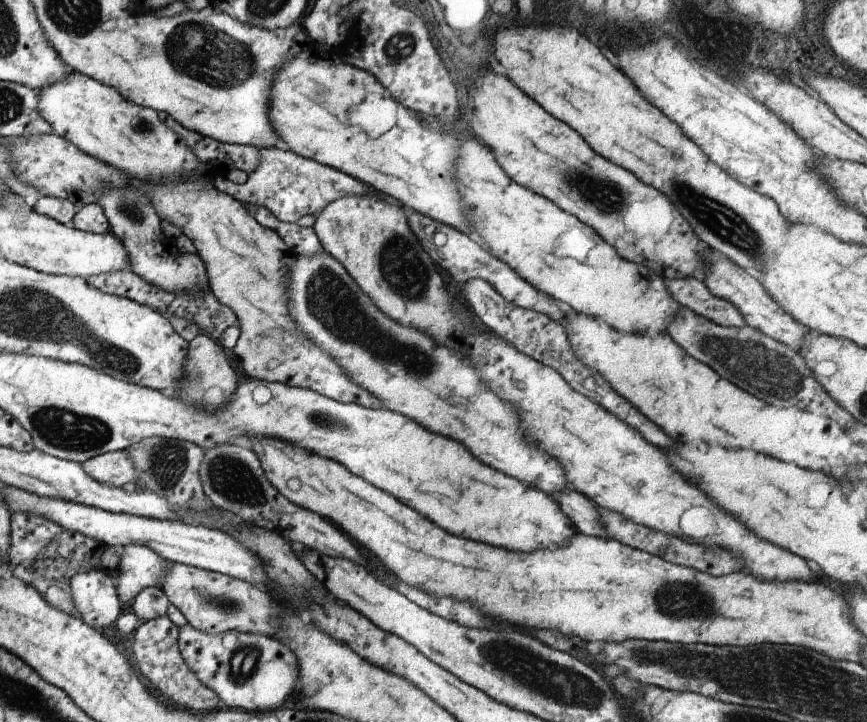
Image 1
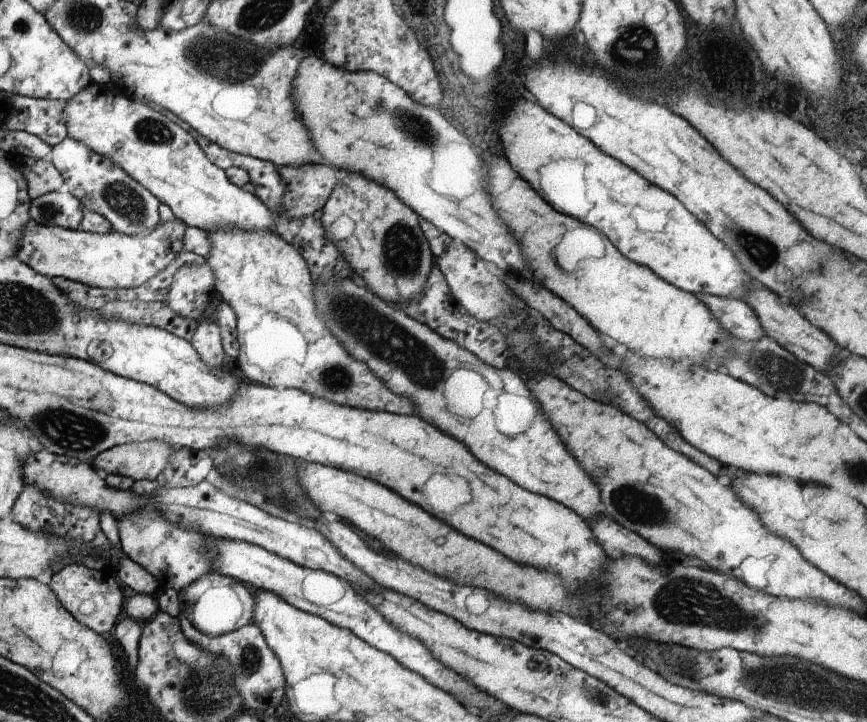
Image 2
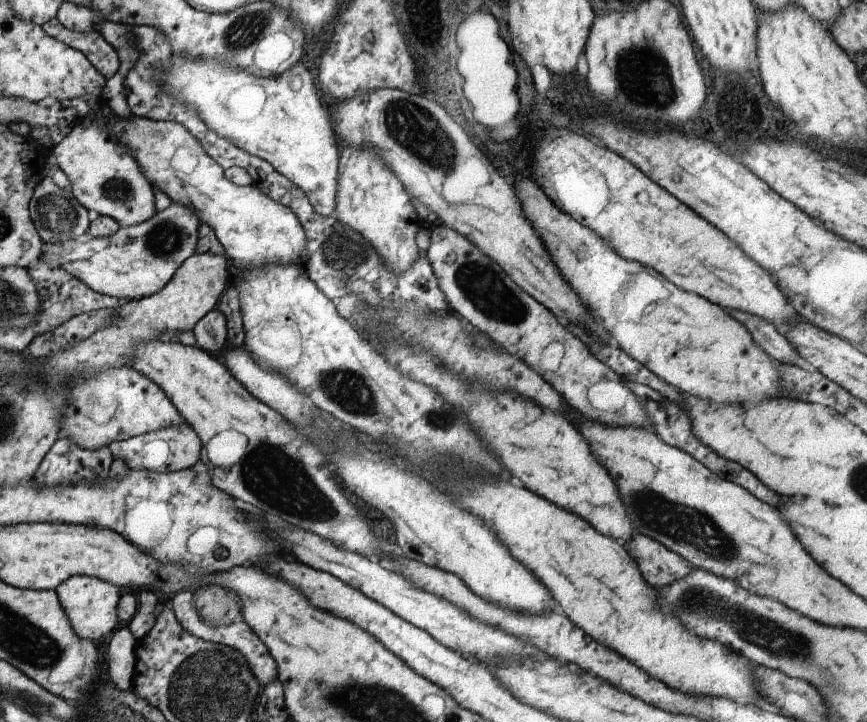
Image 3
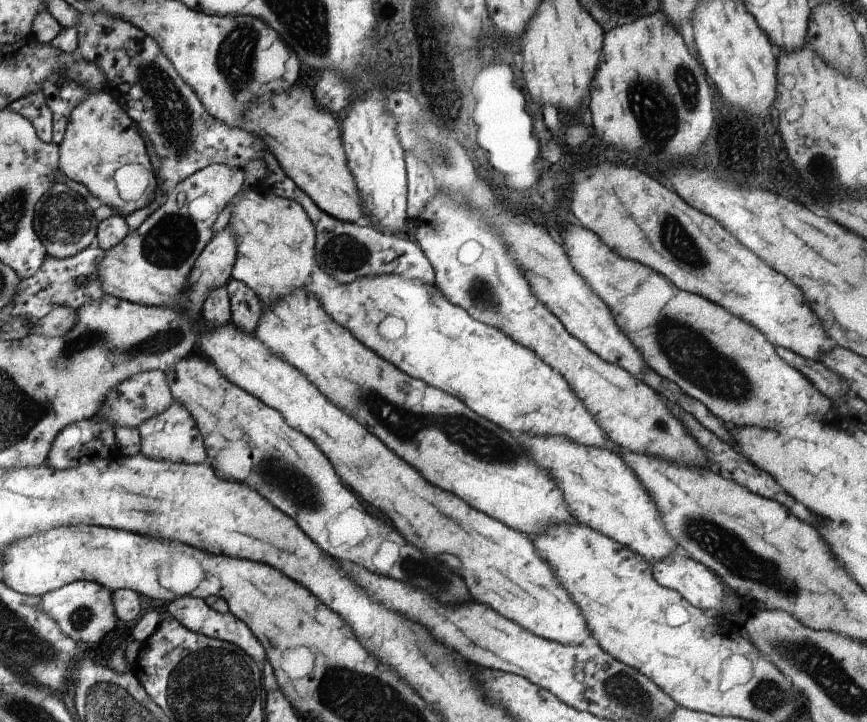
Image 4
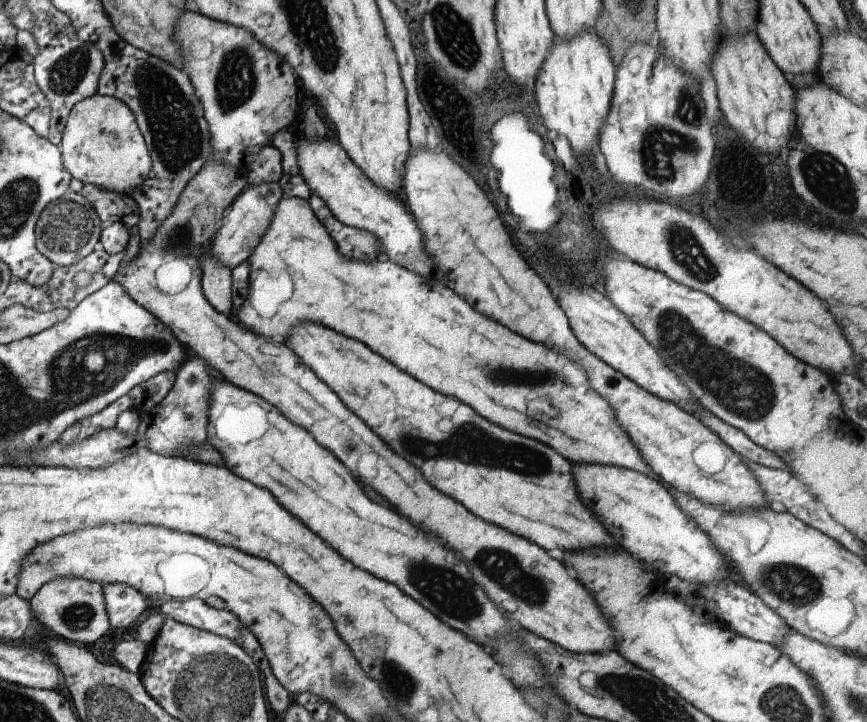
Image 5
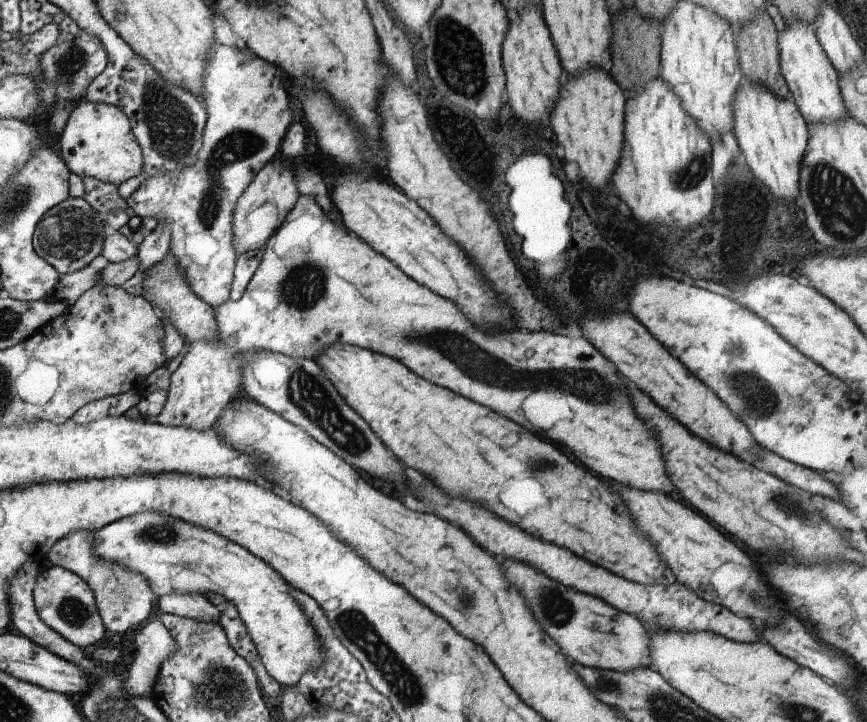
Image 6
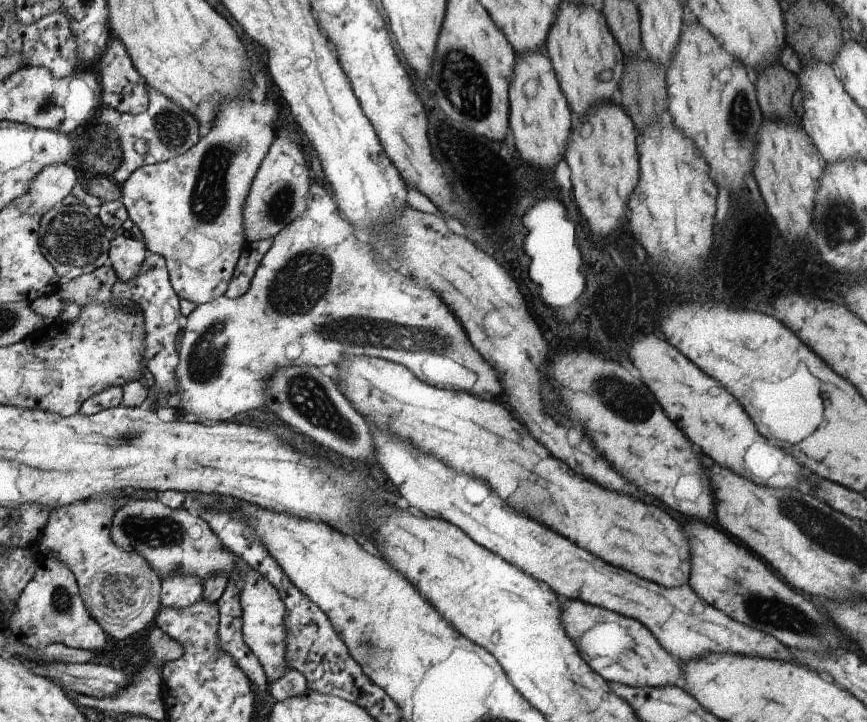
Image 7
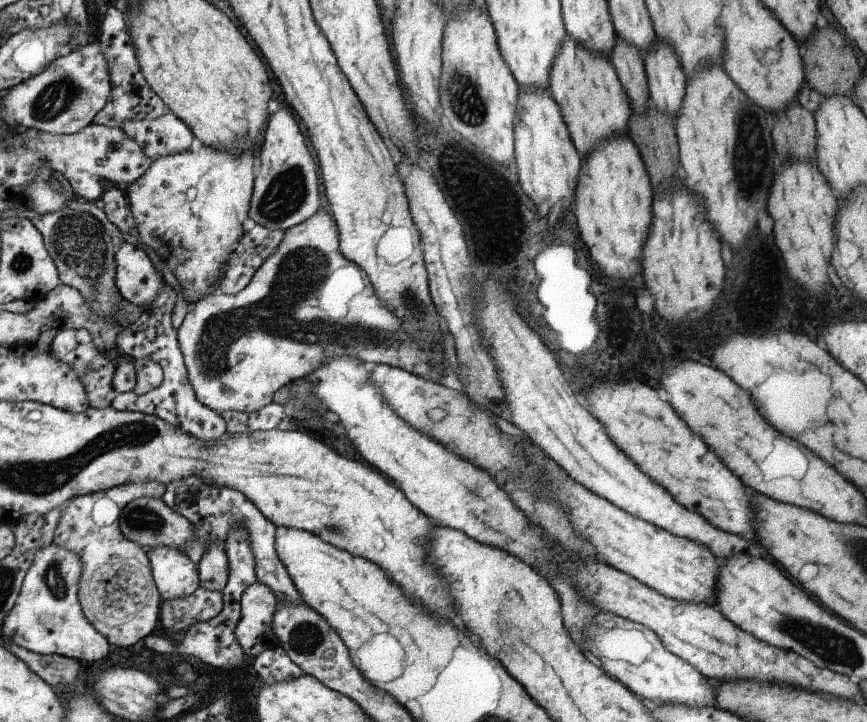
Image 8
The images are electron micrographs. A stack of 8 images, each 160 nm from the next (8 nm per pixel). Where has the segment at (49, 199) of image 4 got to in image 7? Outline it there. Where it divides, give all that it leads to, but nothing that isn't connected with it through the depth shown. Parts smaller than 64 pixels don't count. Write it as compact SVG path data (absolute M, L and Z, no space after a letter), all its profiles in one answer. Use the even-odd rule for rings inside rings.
M61 205L48 209L42 216L39 230L42 254L55 267L63 281L82 277L94 268L108 263L110 241L106 239L106 230L100 217L94 216L86 205Z

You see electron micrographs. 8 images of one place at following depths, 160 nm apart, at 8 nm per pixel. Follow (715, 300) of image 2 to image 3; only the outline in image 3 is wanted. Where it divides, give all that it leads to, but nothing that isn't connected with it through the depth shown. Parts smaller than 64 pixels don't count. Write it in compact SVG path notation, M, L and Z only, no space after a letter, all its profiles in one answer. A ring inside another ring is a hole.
M728 310L732 318L736 318L750 334L753 340L766 352L771 358L784 364L794 364L806 370L809 368L796 352L796 348L788 343L788 340L776 330L776 327L760 316L740 312L740 310Z

